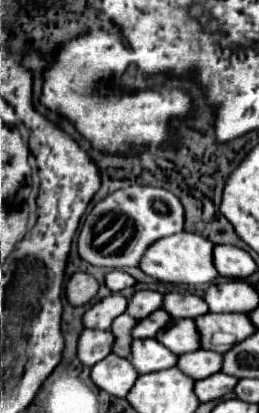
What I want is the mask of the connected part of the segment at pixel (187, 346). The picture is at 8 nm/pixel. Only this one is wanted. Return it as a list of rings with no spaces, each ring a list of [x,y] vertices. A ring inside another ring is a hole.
[[[175,319],[171,325],[163,327],[155,339],[163,343],[171,353],[181,355],[199,349],[199,335],[195,333],[195,323],[191,319]]]

